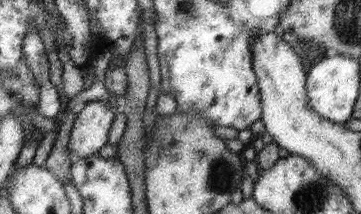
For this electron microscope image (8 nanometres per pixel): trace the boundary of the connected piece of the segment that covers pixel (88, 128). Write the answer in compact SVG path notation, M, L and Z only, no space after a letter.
M100 100L88 101L83 105L83 109L77 113L68 142L68 148L77 157L77 161L93 159L97 152L108 144L110 127L116 114L117 112L110 107L110 104Z

